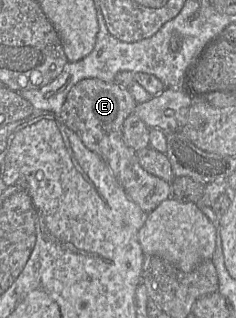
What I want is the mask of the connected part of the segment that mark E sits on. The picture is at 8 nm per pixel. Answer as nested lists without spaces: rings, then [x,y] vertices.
[[[84,79],[68,92],[59,118],[73,131],[90,151],[96,153],[109,167],[127,196],[143,212],[150,213],[162,201],[171,198],[171,184],[145,171],[139,164],[137,152],[123,140],[125,119],[134,113],[137,102],[128,90],[99,79]]]

